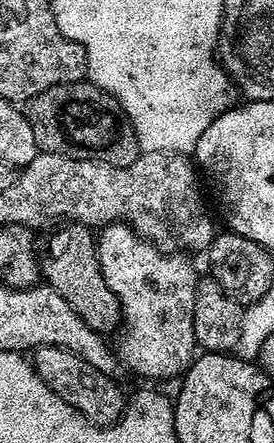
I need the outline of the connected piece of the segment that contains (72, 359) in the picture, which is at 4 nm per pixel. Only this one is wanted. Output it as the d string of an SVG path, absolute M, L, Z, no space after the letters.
M41 346L33 351L32 363L40 379L62 400L82 412L97 426L115 425L126 410L126 394L108 375L92 366L78 354L62 347Z

